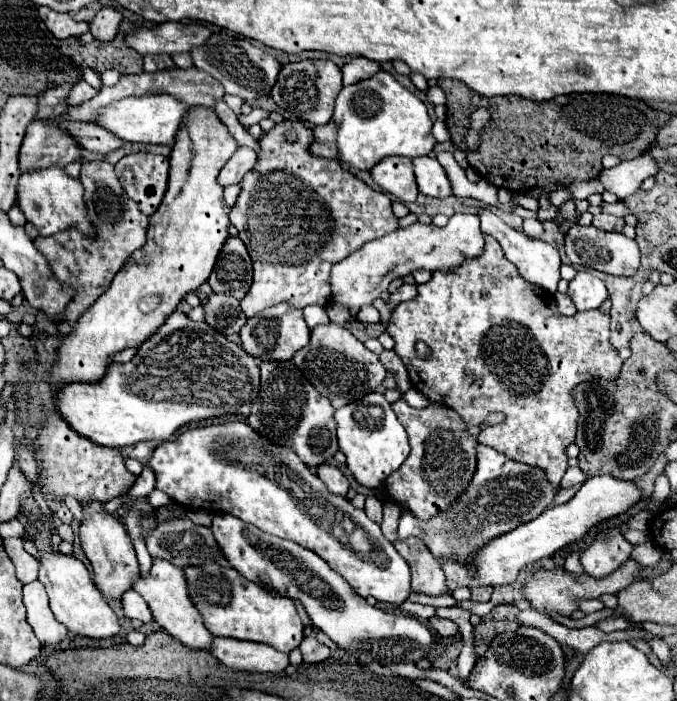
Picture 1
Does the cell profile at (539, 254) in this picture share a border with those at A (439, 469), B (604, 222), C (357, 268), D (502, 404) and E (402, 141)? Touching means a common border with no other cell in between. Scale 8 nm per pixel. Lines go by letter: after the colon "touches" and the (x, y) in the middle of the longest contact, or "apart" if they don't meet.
A: apart
B: apart
C: touches (479, 224)
D: touches (515, 266)
E: apart

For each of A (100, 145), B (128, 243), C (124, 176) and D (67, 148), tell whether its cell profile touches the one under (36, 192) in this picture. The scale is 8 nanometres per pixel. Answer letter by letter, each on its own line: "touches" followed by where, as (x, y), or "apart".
A: apart
B: touches (74, 225)
C: apart
D: touches (44, 167)

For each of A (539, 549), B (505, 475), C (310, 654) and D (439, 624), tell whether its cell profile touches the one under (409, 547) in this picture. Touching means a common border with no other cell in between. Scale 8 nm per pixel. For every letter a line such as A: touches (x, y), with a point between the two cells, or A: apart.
A: touches (444, 574)
B: touches (424, 544)
C: apart
D: apart

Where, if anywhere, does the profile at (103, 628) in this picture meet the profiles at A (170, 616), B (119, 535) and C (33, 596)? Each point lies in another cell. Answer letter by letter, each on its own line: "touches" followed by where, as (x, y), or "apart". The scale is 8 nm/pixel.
A: apart
B: touches (97, 588)
C: touches (50, 607)

